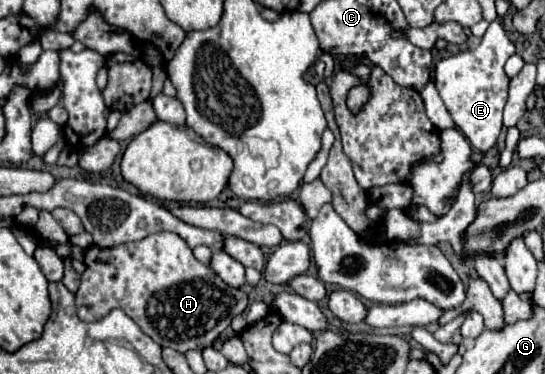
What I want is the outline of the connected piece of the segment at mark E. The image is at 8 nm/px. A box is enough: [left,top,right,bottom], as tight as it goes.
[434,21,514,152]

